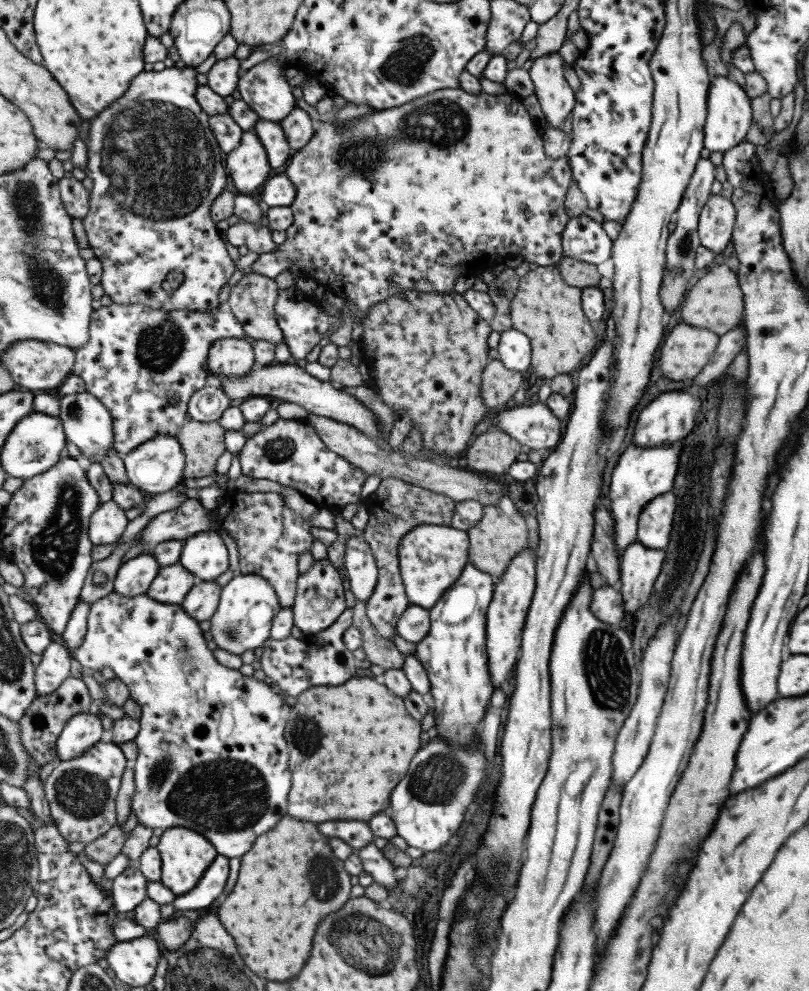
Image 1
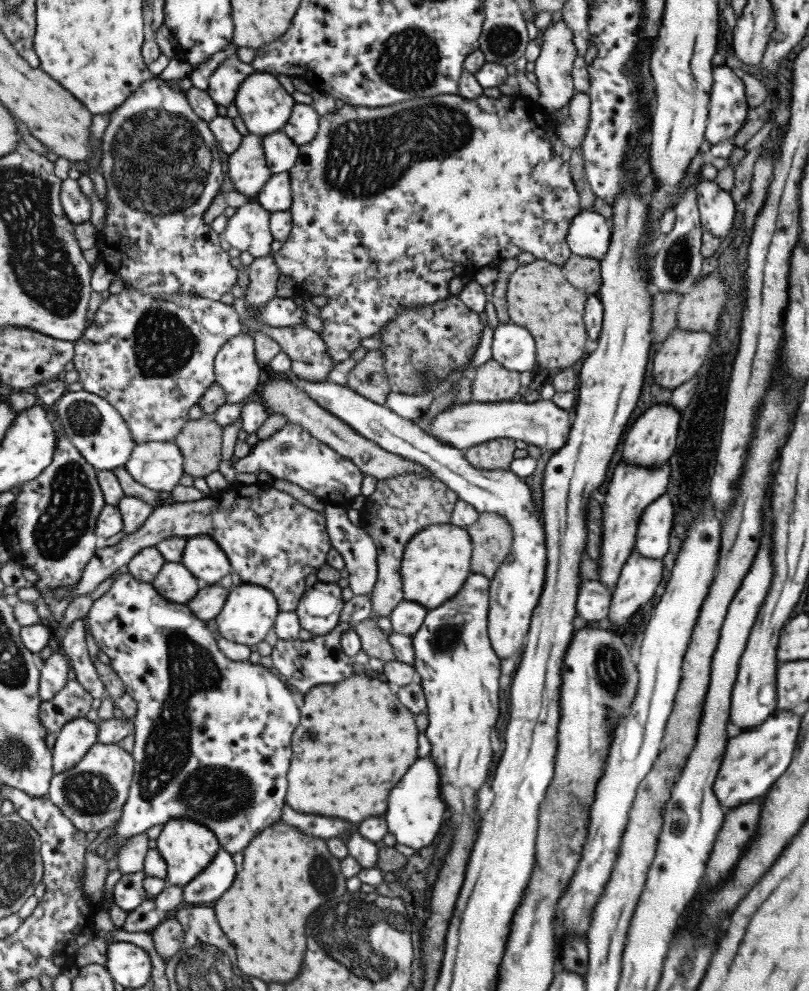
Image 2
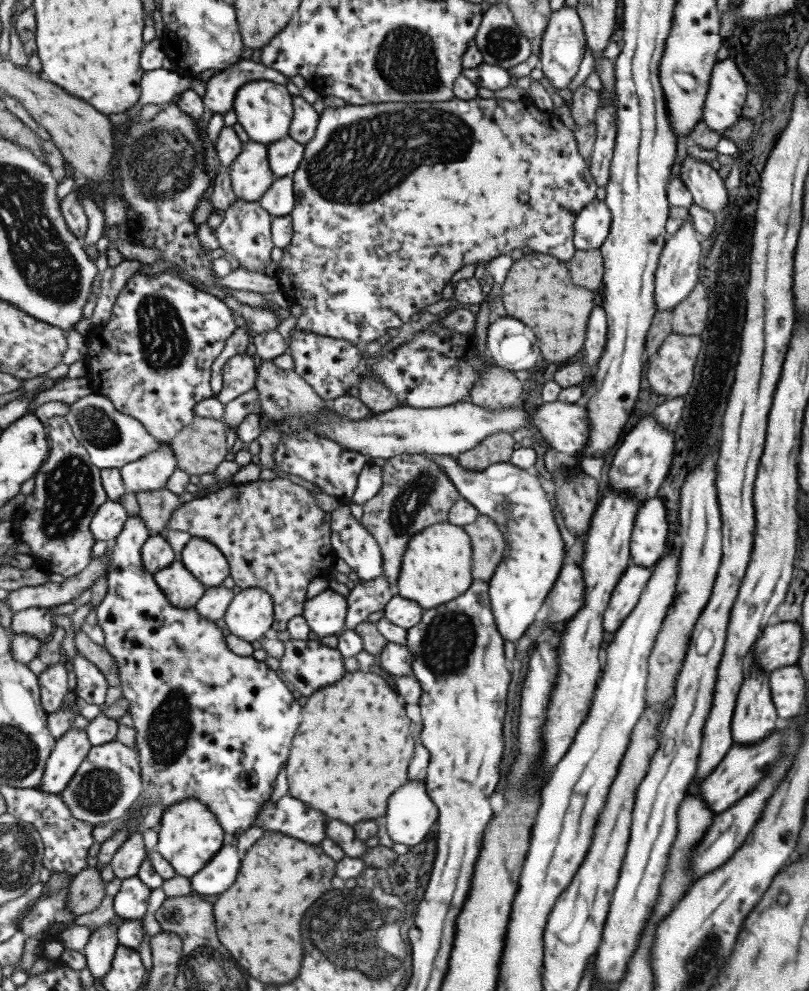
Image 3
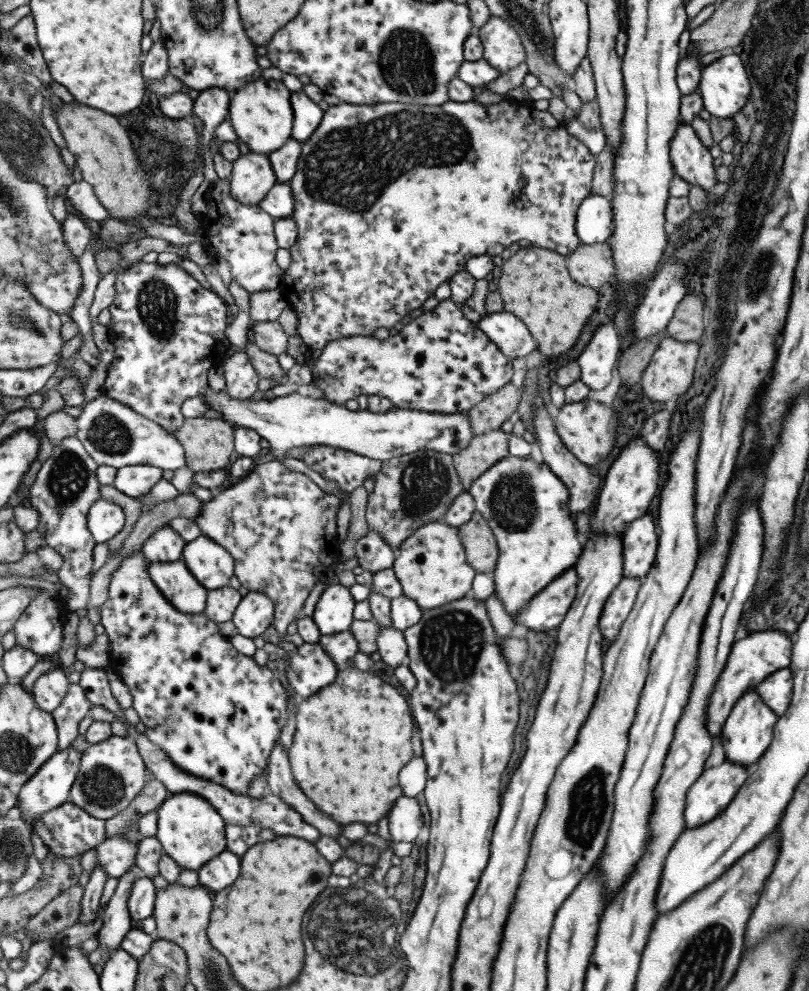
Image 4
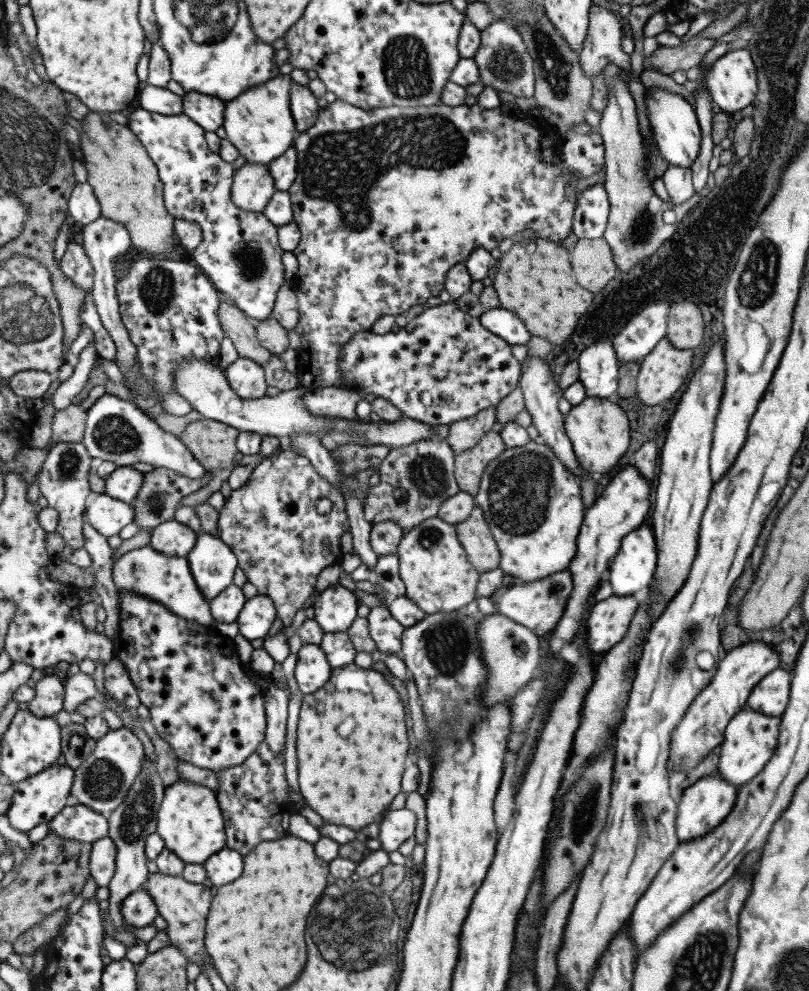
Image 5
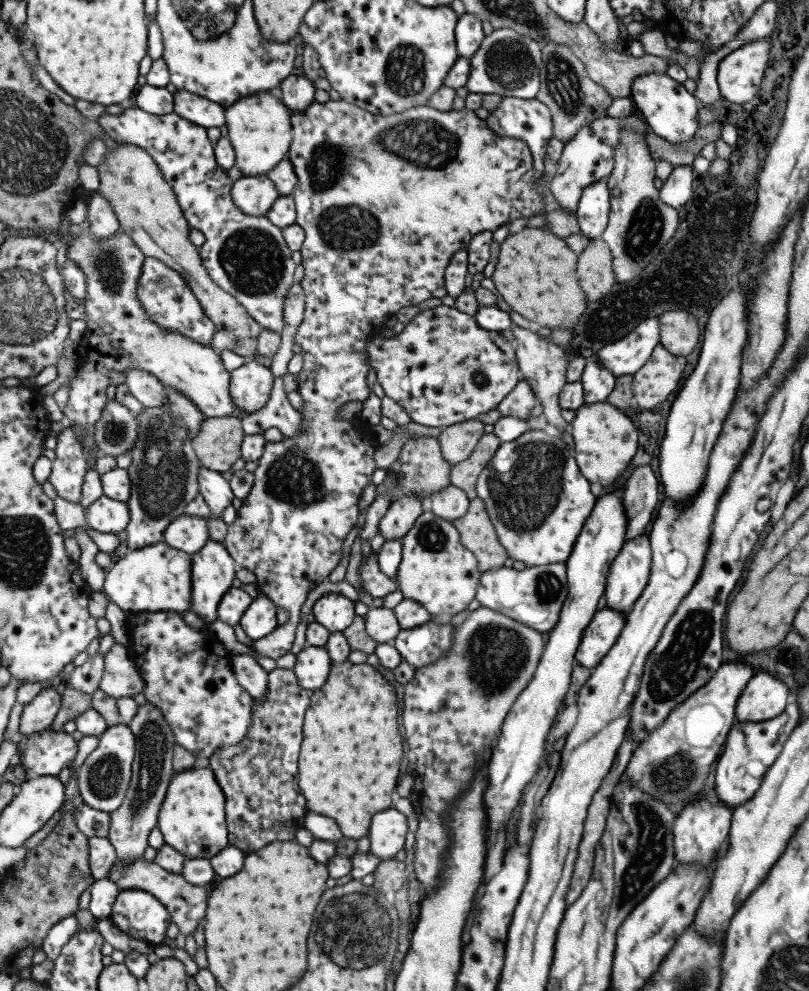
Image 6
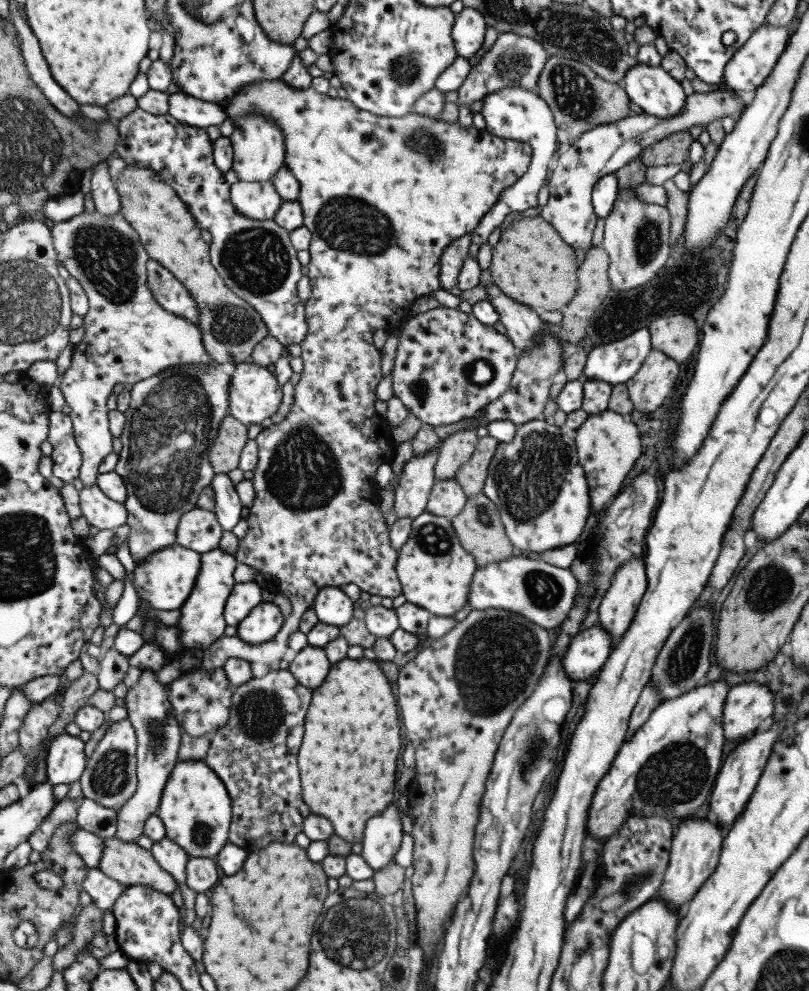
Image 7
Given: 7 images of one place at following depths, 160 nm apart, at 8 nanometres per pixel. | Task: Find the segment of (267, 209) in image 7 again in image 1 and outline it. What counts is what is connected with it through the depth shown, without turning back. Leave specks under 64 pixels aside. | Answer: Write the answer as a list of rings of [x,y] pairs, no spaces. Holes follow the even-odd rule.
[[[255,130],[245,131],[241,144],[228,153],[227,172],[239,193],[255,192],[269,181],[269,155]]]

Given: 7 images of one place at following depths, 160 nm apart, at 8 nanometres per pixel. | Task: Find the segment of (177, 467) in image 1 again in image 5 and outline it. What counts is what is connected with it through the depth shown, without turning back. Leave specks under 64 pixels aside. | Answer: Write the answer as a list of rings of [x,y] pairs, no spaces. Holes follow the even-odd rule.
[[[129,466],[119,467],[106,479],[106,493],[117,500],[134,505],[143,483],[144,473],[141,470]]]

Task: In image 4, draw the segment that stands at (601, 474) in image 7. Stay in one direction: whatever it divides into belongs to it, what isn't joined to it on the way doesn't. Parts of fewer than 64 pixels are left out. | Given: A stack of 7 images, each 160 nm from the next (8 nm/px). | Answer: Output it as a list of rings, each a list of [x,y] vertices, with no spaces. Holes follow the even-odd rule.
[[[587,399],[574,403],[564,403],[557,410],[557,416],[552,418],[556,435],[561,439],[562,445],[581,463],[588,467],[603,460],[613,444],[615,444],[615,431],[609,428],[611,409],[602,403]]]

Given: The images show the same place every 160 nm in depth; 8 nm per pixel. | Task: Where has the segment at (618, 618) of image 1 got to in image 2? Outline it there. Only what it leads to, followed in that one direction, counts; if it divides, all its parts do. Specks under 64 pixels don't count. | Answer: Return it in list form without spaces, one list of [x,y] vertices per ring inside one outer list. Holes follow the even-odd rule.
[[[579,580],[575,601],[577,622],[588,622],[608,618],[612,592],[597,581]]]

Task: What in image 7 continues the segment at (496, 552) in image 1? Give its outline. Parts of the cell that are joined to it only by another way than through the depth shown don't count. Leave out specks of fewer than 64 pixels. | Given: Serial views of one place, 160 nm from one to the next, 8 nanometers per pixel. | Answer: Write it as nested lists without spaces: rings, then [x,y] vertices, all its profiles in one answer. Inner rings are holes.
[[[481,492],[477,496],[466,499],[463,509],[450,520],[450,524],[461,548],[473,555],[477,568],[489,563],[507,560],[513,554],[513,545],[505,537],[503,525],[501,525],[501,519],[499,519],[495,505]]]

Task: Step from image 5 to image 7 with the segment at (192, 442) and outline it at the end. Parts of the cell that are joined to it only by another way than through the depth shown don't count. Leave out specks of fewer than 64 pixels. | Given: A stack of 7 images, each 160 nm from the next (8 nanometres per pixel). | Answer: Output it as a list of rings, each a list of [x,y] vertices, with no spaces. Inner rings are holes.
[[[227,415],[222,420],[218,438],[209,452],[215,472],[227,474],[235,468],[240,468],[243,448],[249,439],[248,426],[235,416]]]

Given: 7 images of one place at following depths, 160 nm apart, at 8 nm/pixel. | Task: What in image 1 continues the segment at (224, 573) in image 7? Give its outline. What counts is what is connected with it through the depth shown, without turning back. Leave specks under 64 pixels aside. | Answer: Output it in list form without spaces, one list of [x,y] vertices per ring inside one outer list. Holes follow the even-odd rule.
[[[217,531],[201,532],[184,542],[180,563],[198,581],[215,581],[229,570],[229,550]]]

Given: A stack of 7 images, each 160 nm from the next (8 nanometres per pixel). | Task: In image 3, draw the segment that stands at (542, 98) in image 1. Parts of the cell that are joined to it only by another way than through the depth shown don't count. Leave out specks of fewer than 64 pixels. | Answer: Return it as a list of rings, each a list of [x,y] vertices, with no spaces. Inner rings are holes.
[[[563,5],[555,11],[550,11],[545,32],[540,42],[539,66],[543,77],[549,80],[550,86],[561,90],[565,88],[576,75],[578,66],[586,48],[582,24],[573,7]]]

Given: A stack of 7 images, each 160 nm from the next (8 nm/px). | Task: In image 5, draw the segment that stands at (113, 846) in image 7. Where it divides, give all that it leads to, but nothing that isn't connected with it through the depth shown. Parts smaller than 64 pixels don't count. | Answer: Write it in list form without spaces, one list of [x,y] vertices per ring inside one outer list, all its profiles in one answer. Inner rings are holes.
[[[160,871],[150,874],[145,886],[151,896],[154,896],[160,916],[166,921],[166,932],[170,939],[170,944],[177,947],[188,960],[195,962],[200,968],[205,960],[209,959],[212,968],[217,972],[206,949],[206,926],[210,915],[211,900],[213,900],[211,888],[207,888],[202,883],[195,884],[185,880],[184,876],[169,876]]]

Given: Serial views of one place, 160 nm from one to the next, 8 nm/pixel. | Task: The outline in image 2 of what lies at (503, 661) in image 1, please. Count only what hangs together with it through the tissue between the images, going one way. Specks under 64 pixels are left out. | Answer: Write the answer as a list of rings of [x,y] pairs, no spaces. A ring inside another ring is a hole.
[[[291,374],[294,384],[298,384],[305,392],[309,392],[323,408],[330,409],[335,416],[338,416],[343,422],[350,424],[361,436],[367,437],[367,440],[375,441],[379,448],[386,449],[387,452],[395,453],[404,459],[425,467],[436,479],[439,479],[447,488],[450,488],[457,495],[458,500],[470,504],[477,513],[496,513],[503,518],[509,528],[511,528],[511,551],[507,554],[504,562],[497,567],[495,575],[489,580],[488,587],[488,615],[486,618],[487,636],[491,642],[491,649],[495,657],[499,660],[509,659],[511,654],[522,649],[521,641],[525,636],[530,625],[530,616],[534,606],[537,604],[540,592],[543,590],[543,580],[545,580],[547,546],[545,535],[543,535],[542,514],[535,508],[535,503],[531,498],[529,487],[523,481],[523,478],[515,476],[515,473],[508,469],[476,469],[465,460],[463,450],[453,448],[438,441],[434,436],[424,433],[418,429],[415,422],[405,420],[391,412],[384,404],[378,405],[374,401],[367,400],[366,396],[361,396],[347,384],[342,386],[335,382],[315,382],[302,379]]]

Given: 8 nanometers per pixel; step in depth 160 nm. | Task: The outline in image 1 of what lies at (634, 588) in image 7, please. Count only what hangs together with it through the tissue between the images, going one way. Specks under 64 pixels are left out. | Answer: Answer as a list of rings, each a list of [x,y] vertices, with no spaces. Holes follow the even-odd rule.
[[[671,491],[643,505],[636,524],[636,542],[651,550],[665,550],[672,530],[675,495]]]

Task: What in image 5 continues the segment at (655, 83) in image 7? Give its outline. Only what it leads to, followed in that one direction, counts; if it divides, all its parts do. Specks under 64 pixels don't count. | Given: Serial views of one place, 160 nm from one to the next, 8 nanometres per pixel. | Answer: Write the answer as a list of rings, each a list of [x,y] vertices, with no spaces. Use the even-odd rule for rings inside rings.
[[[651,87],[645,90],[643,102],[647,110],[648,122],[652,138],[659,154],[670,166],[690,169],[699,152],[700,128],[696,119],[694,107],[681,96],[670,94],[666,90]]]

